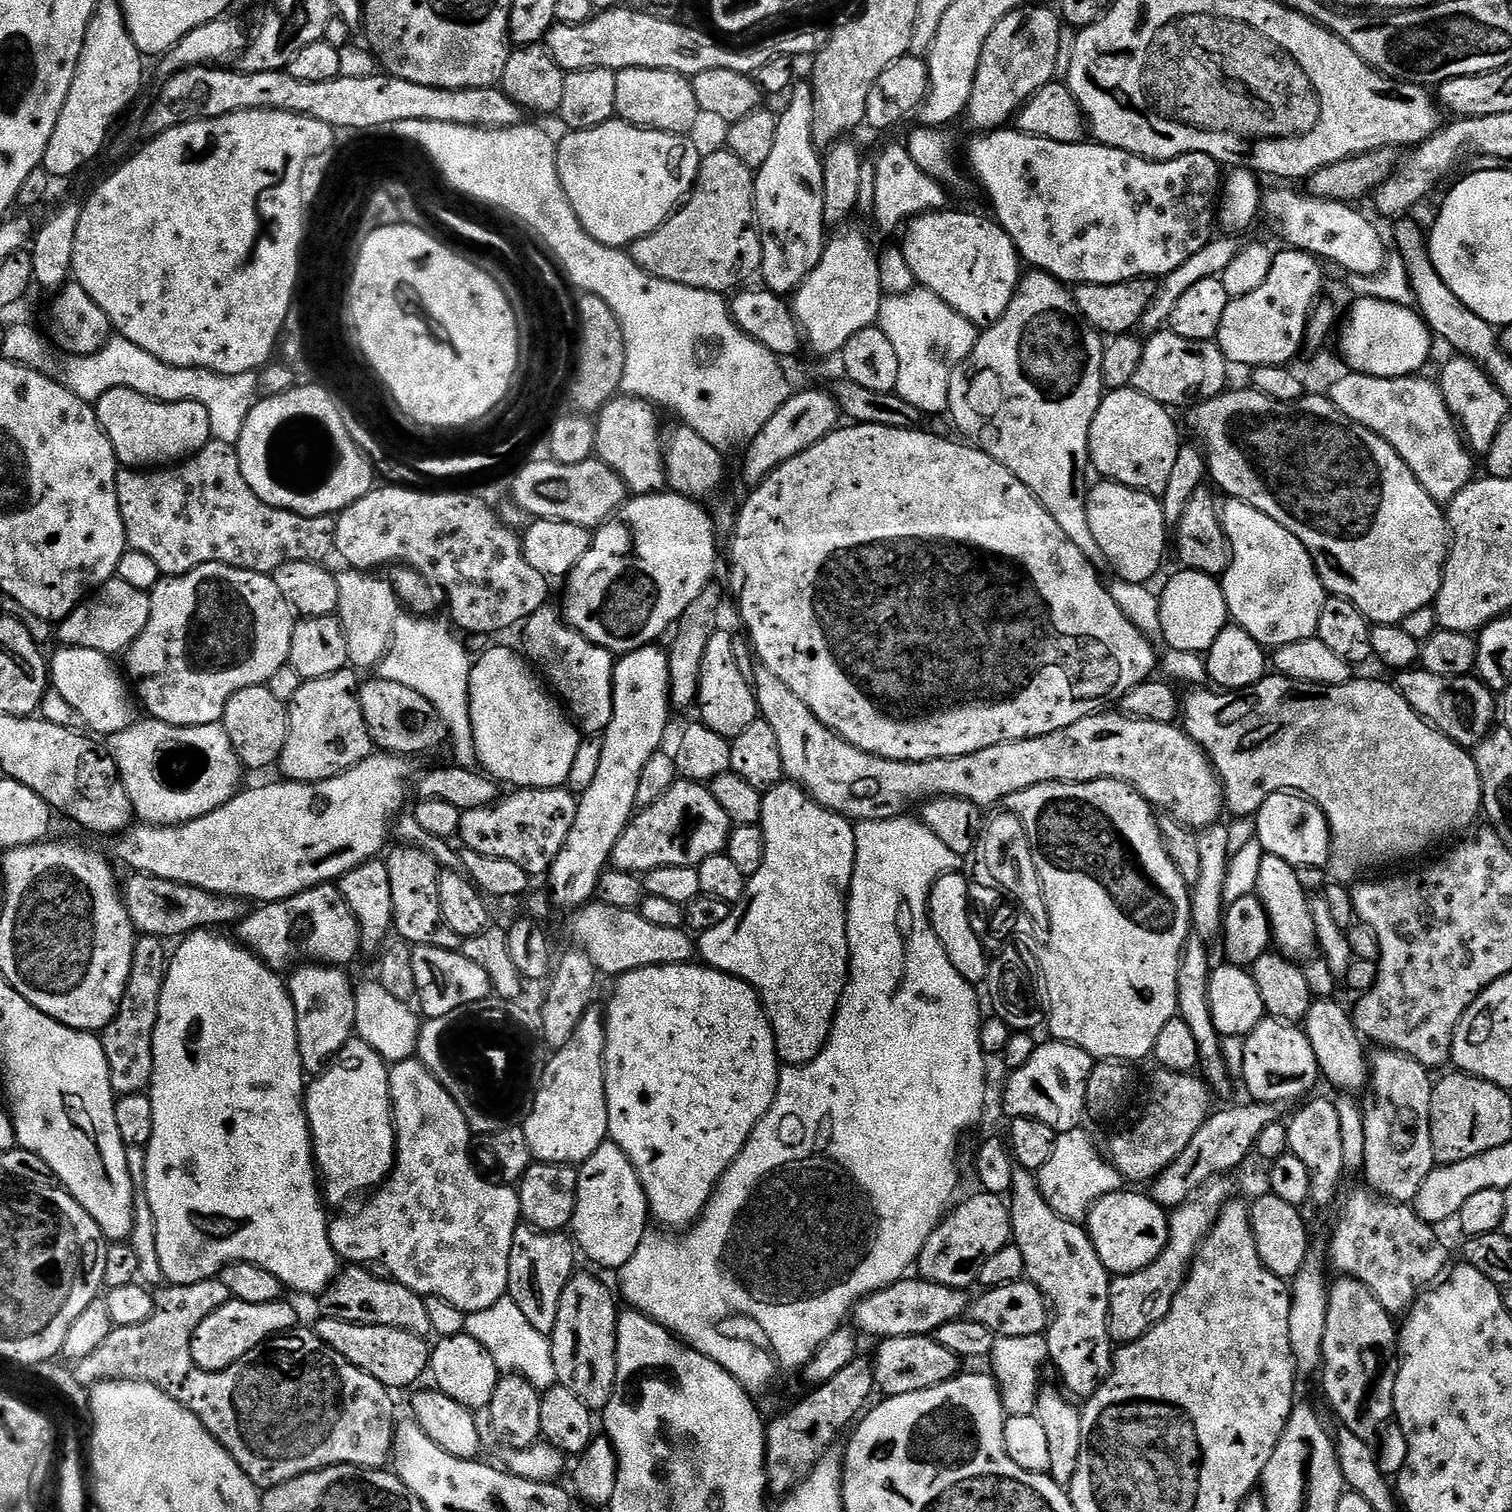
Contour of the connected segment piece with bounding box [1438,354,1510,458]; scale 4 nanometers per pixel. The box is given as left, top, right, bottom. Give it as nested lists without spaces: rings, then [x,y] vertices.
[[[1459,354],[1451,357],[1444,364],[1444,369],[1438,375],[1440,393],[1446,398],[1446,406],[1450,414],[1459,424],[1461,433],[1473,453],[1477,457],[1487,457],[1494,437],[1498,435],[1498,426],[1510,418],[1510,401],[1504,397],[1502,390],[1487,376],[1483,368],[1478,367],[1472,360]]]

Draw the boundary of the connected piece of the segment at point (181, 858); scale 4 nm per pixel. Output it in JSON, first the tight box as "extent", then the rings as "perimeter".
{"extent":[115,754,414,904],"perimeter":[[[373,754],[367,756],[362,762],[355,764],[350,770],[346,770],[329,780],[320,780],[317,784],[304,784],[300,780],[290,780],[279,782],[280,784],[264,784],[261,788],[245,787],[237,792],[234,799],[226,802],[218,810],[214,810],[202,818],[194,818],[185,824],[175,824],[169,828],[160,828],[157,824],[140,822],[135,826],[129,827],[128,831],[115,841],[115,843],[117,842],[116,856],[120,860],[125,860],[132,867],[131,871],[133,873],[157,876],[163,880],[178,882],[179,884],[189,884],[198,890],[206,890],[219,896],[235,896],[237,900],[245,902],[256,900],[255,902],[260,904],[273,904],[279,900],[289,900],[290,897],[302,894],[311,888],[316,888],[319,884],[330,884],[339,881],[340,877],[350,870],[354,870],[367,862],[367,860],[377,859],[385,851],[384,843],[387,842],[388,836],[390,840],[390,829],[393,827],[396,817],[401,815],[403,808],[400,807],[404,804],[404,794],[407,790],[408,792],[410,790],[409,784],[414,776],[412,764],[413,761],[411,759],[402,756]]]}

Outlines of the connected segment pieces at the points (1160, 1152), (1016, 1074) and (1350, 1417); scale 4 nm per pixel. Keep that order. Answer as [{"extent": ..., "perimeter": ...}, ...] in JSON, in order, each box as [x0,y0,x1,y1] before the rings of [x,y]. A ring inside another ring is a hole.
[{"extent":[1108,1070,1214,1181],"perimeter":[[[1163,1070],[1157,1073],[1148,1092],[1148,1105],[1144,1113],[1129,1128],[1114,1133],[1108,1140],[1108,1160],[1120,1171],[1125,1181],[1156,1180],[1186,1150],[1214,1108],[1214,1093],[1199,1075]]]},{"extent":[1004,1040,1094,1134],"perimeter":[[[1060,1040],[1047,1043],[1041,1043],[1036,1047],[1030,1062],[1026,1062],[1026,1066],[1011,1069],[1009,1076],[1012,1077],[1004,1084],[1004,1108],[1009,1112],[1009,1117],[1021,1116],[1038,1122],[1046,1122],[1046,1126],[1050,1126],[1059,1134],[1081,1127],[1080,1119],[1085,1119],[1088,1106],[1088,1083],[1094,1067],[1094,1057],[1077,1044],[1064,1044]]]},{"extent":[1319,1276,1398,1442],"perimeter":[[[1340,1276],[1336,1281],[1331,1281],[1326,1310],[1326,1334],[1322,1338],[1324,1358],[1319,1376],[1321,1375],[1320,1380],[1324,1383],[1324,1396],[1328,1399],[1329,1406],[1336,1411],[1342,1427],[1350,1430],[1350,1434],[1358,1434],[1358,1438],[1369,1442],[1375,1441],[1383,1433],[1394,1416],[1398,1324],[1392,1320],[1395,1319],[1384,1309],[1382,1302],[1378,1302],[1376,1295],[1353,1276]]]}]

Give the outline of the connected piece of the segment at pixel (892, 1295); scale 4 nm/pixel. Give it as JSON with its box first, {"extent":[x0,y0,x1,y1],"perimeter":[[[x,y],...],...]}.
{"extent":[854,1278,969,1338],"perimeter":[[[905,1278],[888,1288],[879,1288],[856,1303],[854,1328],[857,1333],[865,1332],[875,1338],[890,1336],[932,1336],[946,1322],[961,1319],[967,1313],[969,1293],[962,1288],[938,1286],[929,1280]]]}

